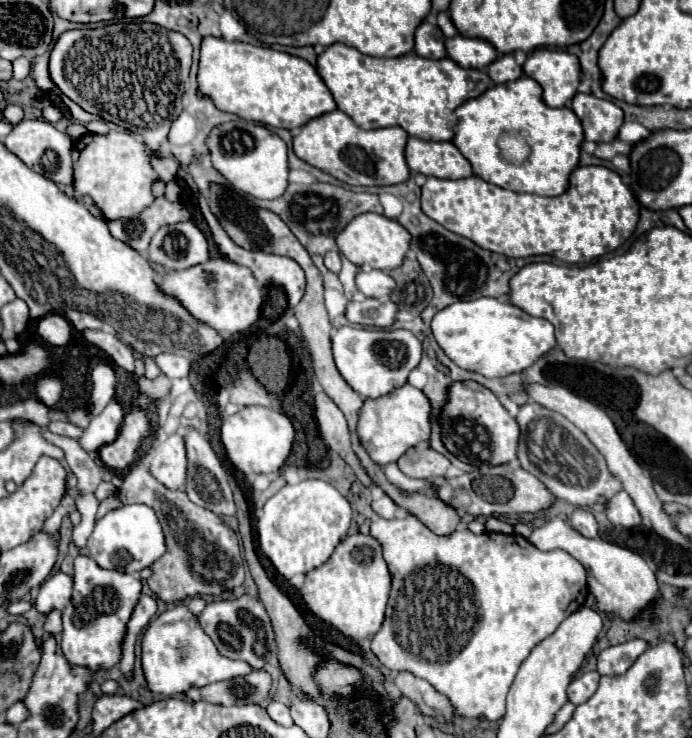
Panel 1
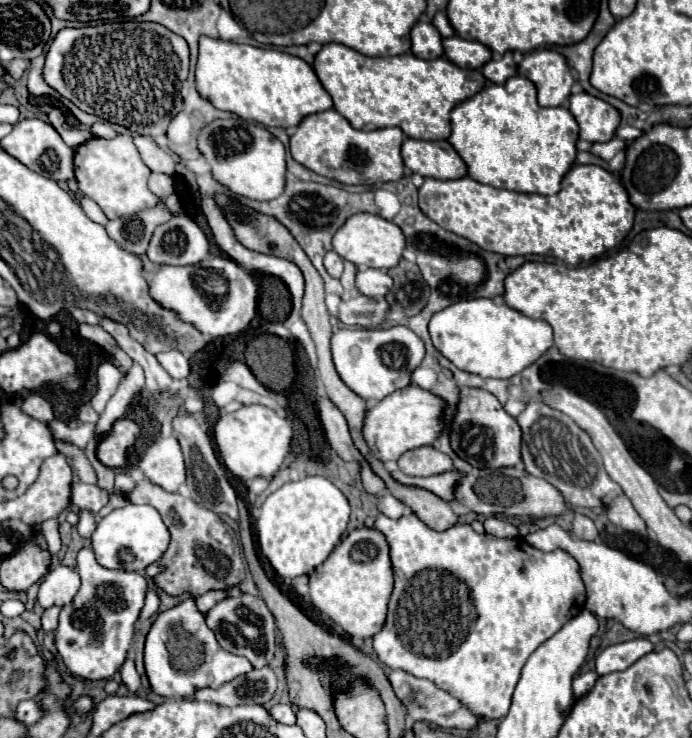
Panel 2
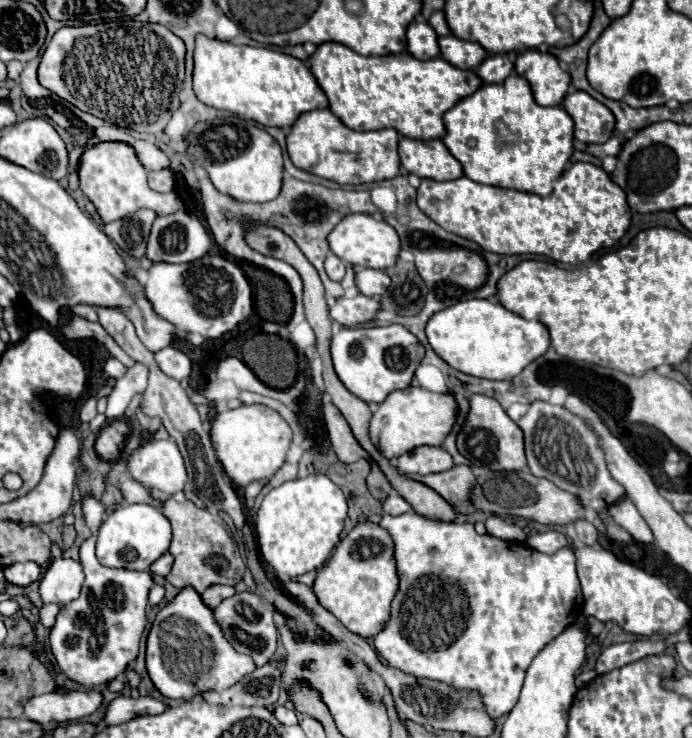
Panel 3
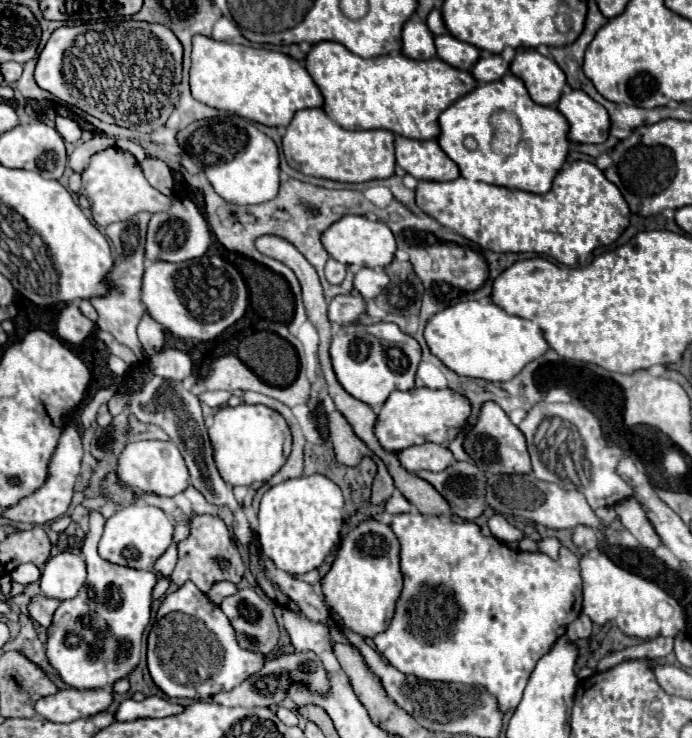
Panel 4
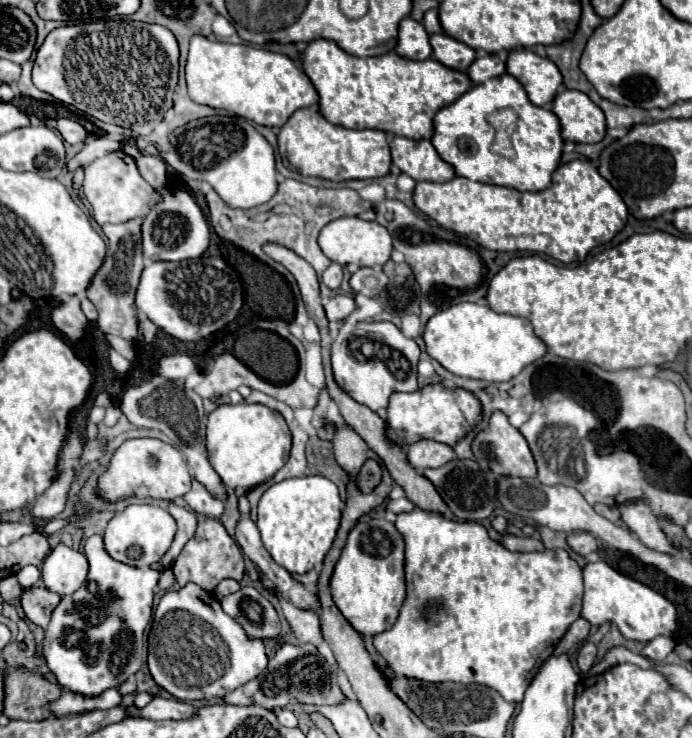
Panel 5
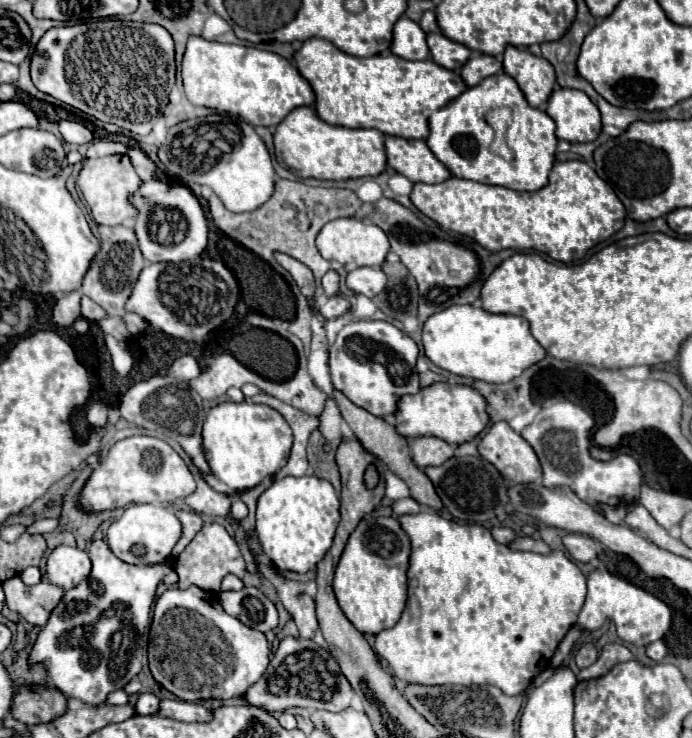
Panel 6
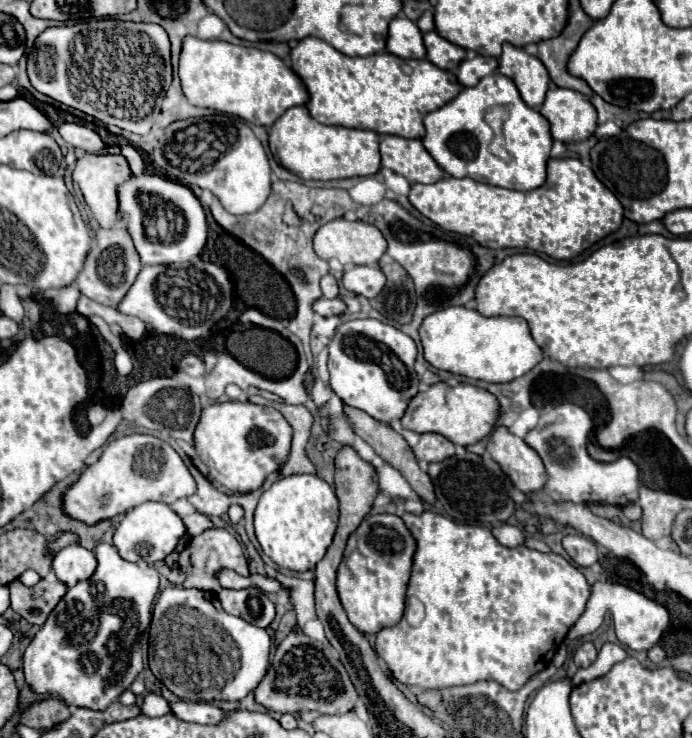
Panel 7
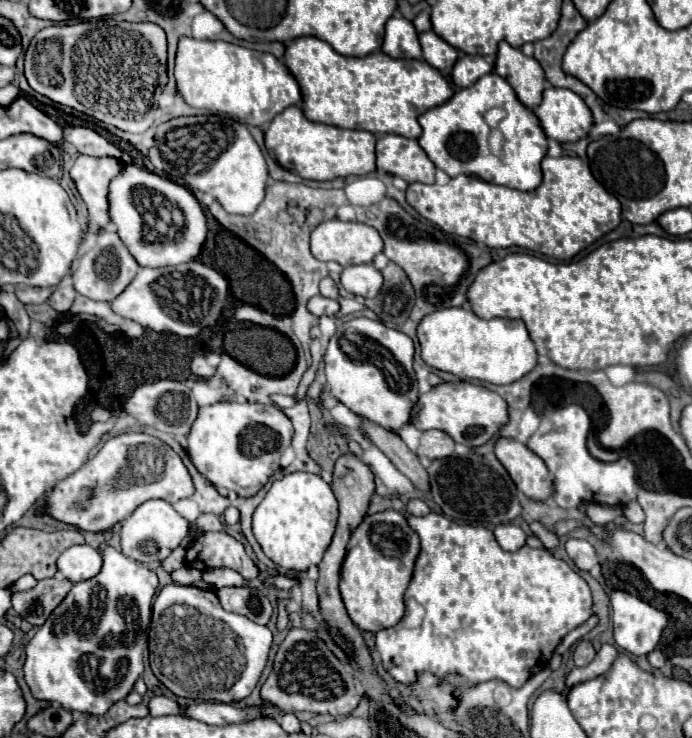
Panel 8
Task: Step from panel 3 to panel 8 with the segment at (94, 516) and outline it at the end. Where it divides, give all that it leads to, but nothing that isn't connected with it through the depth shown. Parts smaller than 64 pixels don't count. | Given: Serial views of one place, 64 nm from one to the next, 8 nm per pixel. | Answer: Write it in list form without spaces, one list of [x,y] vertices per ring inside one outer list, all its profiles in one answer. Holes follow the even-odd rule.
[[[104,546],[102,570],[94,578],[74,584],[26,646],[24,678],[32,696],[96,716],[108,712],[116,700],[124,700],[144,670],[142,652],[148,642],[156,588],[154,570]]]

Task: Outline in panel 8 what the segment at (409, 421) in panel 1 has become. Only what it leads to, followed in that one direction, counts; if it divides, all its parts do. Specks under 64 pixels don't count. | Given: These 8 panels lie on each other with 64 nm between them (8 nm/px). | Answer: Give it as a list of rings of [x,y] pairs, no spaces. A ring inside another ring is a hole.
[[[442,382],[418,398],[412,410],[410,424],[414,424],[418,430],[432,430],[432,428],[442,430],[454,442],[464,444],[468,448],[476,448],[486,444],[506,420],[508,420],[508,406],[496,392],[470,382],[458,382],[458,384]]]

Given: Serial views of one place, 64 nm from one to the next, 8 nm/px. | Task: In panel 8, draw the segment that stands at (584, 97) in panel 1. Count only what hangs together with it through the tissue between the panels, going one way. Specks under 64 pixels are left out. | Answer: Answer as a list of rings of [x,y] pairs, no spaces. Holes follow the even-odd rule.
[[[546,88],[542,104],[534,110],[548,138],[576,142],[586,138],[594,120],[584,100],[568,88]]]

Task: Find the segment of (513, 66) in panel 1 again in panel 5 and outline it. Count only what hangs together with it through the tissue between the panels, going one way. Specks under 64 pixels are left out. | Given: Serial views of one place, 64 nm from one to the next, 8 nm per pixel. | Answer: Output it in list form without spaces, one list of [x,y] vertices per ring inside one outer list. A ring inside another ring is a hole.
[[[486,54],[486,56],[478,56],[470,68],[468,68],[468,76],[472,80],[472,84],[482,84],[484,80],[502,76],[506,72],[506,64],[496,56],[496,54]]]

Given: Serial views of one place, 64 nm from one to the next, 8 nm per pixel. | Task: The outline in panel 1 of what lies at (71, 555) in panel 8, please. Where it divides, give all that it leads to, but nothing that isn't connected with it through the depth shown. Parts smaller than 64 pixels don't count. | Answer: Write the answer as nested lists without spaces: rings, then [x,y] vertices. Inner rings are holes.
[[[58,572],[40,586],[34,606],[40,614],[46,616],[52,610],[66,608],[70,604],[70,594],[72,594],[72,576]]]

